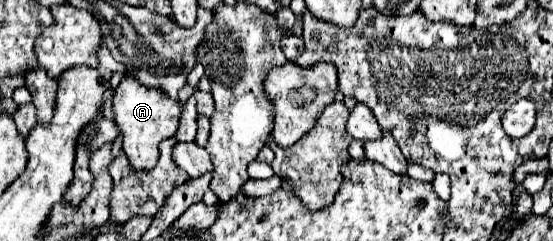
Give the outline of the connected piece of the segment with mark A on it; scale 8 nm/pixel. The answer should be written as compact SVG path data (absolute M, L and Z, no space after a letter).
M128 72L114 92L114 114L116 126L124 134L124 152L134 170L152 170L158 160L158 144L176 134L178 118L182 112L182 102L172 100L156 88L144 88L132 72Z

